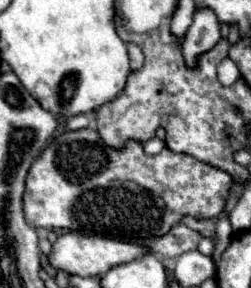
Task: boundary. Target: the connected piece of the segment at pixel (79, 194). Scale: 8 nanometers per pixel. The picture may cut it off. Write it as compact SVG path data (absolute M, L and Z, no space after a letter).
M84 128L64 132L34 160L26 176L24 216L32 228L66 228L88 236L96 234L124 242L140 242L166 234L184 214L194 218L216 218L226 204L230 186L232 178L228 172L200 162L190 154L176 154L164 148L156 156L146 156L138 142L128 142L122 152L118 152L108 148L96 130Z

